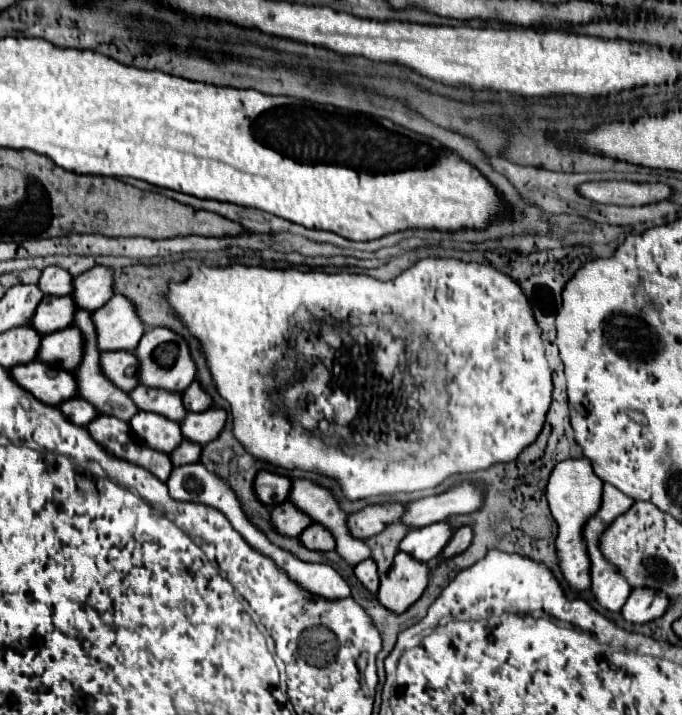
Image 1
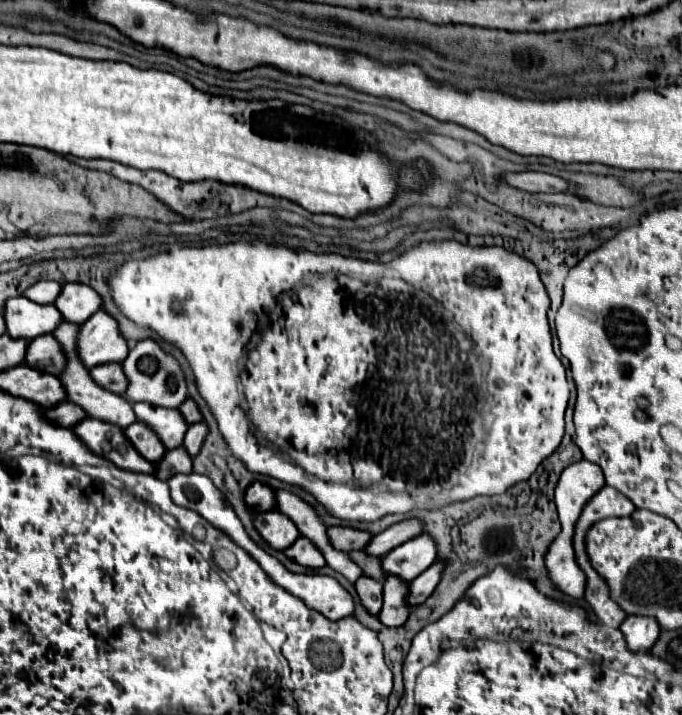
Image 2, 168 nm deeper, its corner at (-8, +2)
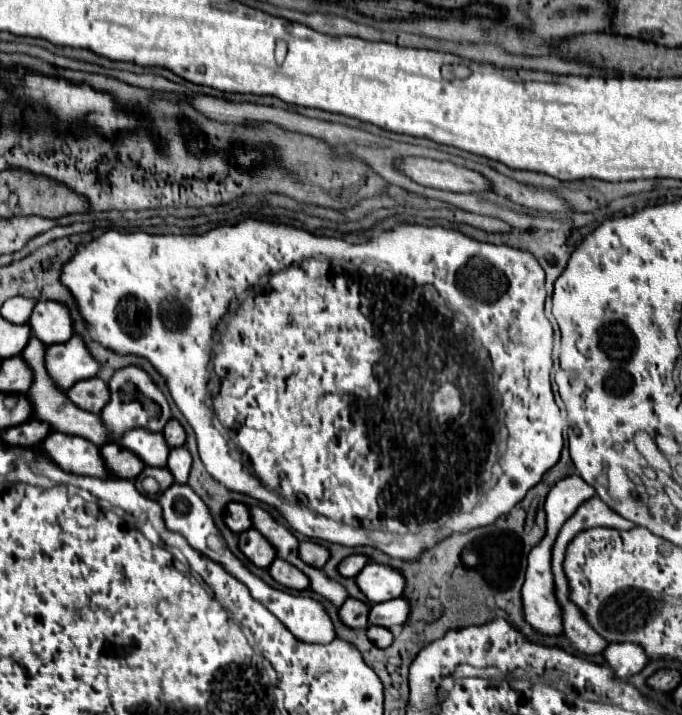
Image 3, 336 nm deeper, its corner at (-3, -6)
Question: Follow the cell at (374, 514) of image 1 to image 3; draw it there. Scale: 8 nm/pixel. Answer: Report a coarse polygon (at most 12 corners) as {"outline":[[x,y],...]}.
{"outline":[[300,544],[300,558],[316,568],[330,560],[328,548]]}

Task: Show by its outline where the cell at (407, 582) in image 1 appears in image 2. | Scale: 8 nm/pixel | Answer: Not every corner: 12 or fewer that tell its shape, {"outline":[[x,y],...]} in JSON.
{"outline":[[385,582],[379,620],[399,628],[409,616],[401,582]]}

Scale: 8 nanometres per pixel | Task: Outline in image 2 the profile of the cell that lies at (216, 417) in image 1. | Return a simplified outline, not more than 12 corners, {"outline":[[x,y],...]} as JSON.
{"outline":[[205,424],[189,426],[183,448],[197,456],[205,436]]}

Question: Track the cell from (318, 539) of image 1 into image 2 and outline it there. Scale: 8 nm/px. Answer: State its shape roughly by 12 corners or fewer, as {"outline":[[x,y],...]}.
{"outline":[[297,538],[285,556],[305,568],[325,566],[325,558]]}

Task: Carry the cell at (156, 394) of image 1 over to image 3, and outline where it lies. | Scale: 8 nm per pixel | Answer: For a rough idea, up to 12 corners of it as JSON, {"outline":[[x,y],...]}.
{"outline":[[128,430],[122,446],[146,466],[164,468],[170,454],[164,434]]}

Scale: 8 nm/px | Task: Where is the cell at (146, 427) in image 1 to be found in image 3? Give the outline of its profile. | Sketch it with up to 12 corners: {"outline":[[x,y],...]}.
{"outline":[[116,442],[102,446],[100,454],[110,474],[136,478],[144,468],[132,450]]}

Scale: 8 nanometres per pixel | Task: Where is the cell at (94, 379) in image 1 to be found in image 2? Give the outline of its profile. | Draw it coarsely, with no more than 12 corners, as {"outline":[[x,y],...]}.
{"outline":[[59,326],[53,338],[65,354],[59,380],[67,400],[89,418],[131,426],[123,396],[101,390],[73,354],[77,326]]}

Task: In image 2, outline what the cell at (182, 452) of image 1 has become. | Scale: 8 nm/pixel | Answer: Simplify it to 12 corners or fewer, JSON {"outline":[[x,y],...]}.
{"outline":[[185,448],[167,450],[153,476],[167,480],[177,472],[191,472]]}

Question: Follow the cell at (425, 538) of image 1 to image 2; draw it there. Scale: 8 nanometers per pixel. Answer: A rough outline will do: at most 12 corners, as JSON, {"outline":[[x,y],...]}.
{"outline":[[409,538],[383,556],[387,576],[415,580],[433,564],[433,542]]}

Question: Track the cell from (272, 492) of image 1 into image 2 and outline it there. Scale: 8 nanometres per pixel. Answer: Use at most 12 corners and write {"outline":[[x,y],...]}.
{"outline":[[253,482],[245,492],[251,512],[273,510],[273,490]]}

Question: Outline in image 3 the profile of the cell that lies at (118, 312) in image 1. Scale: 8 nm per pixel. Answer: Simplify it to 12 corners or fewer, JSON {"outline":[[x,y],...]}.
{"outline":[[82,336],[48,348],[46,368],[58,388],[96,376],[102,366]]}

